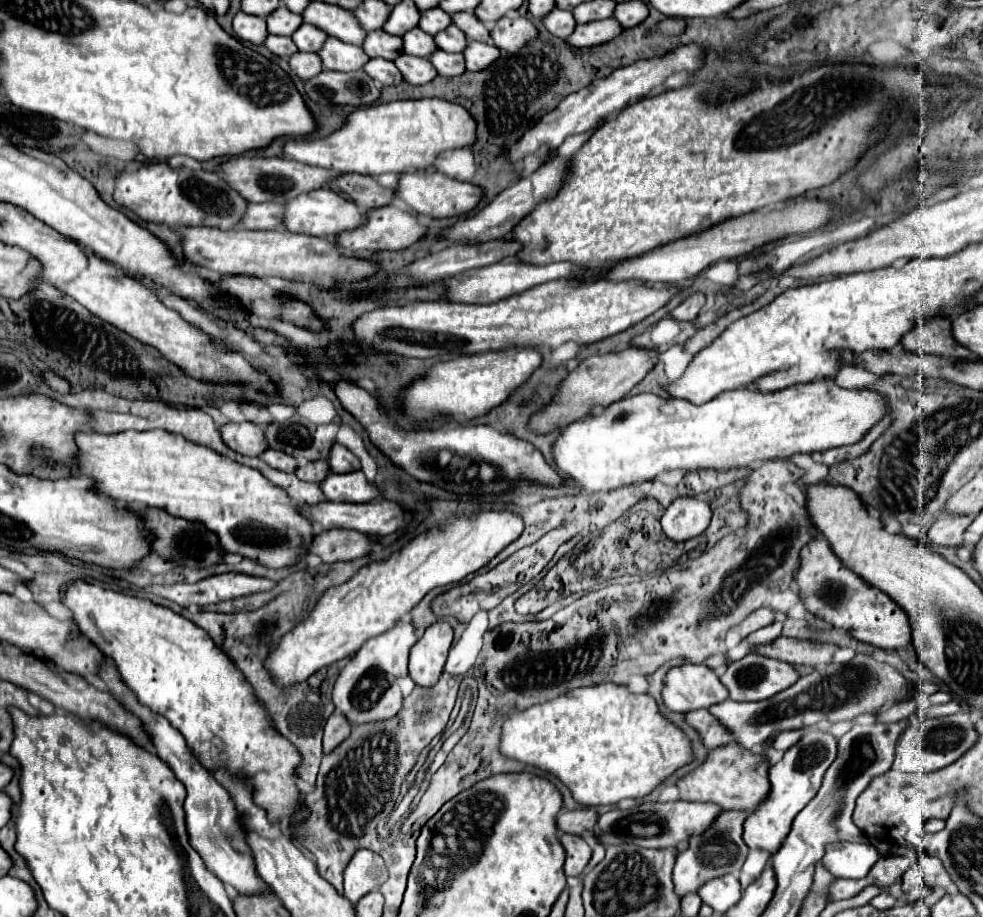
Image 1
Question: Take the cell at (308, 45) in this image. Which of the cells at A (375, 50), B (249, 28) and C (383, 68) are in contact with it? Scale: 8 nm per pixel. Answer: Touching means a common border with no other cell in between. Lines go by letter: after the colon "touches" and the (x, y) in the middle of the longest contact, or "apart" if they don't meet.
A: apart
B: apart
C: apart

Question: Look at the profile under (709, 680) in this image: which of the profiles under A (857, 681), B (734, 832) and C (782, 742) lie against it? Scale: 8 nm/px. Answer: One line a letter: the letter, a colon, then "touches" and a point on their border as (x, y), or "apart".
A: touches (718, 703)
B: apart
C: apart

